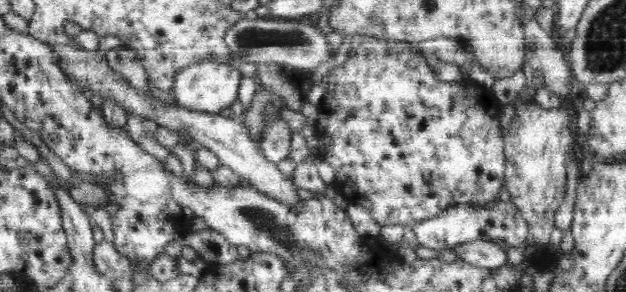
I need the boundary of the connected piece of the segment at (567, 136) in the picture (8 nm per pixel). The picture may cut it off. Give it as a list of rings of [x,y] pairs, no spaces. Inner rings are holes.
[[[535,101],[515,108],[509,128],[503,133],[506,154],[505,186],[510,202],[522,212],[530,226],[530,241],[540,245],[550,243],[554,215],[566,197],[566,157],[576,140],[572,132],[573,119],[564,107],[545,109]]]

